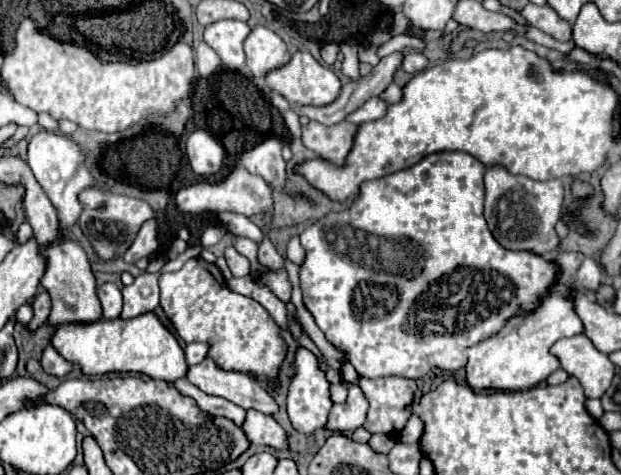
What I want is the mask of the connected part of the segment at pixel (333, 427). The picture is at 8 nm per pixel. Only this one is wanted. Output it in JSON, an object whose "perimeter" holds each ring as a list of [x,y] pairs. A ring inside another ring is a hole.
{"perimeter":[[[353,385],[349,389],[347,401],[333,405],[329,419],[325,423],[325,429],[333,431],[333,433],[345,433],[345,431],[355,431],[357,427],[361,427],[365,423],[365,415],[367,415],[369,403],[363,397],[361,389],[357,385]]]}

